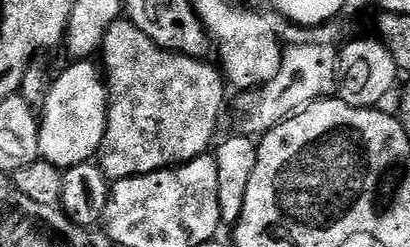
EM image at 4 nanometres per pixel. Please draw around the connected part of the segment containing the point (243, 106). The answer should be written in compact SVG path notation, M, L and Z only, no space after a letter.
M287 45L282 52L279 74L266 85L239 93L235 102L233 99L232 110L234 106L234 114L238 117L237 133L246 138L261 139L263 134L276 128L285 118L303 109L302 97L321 100L333 95L339 86L339 51L333 45Z

